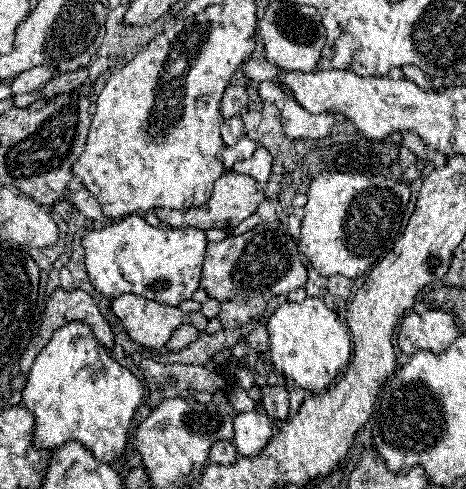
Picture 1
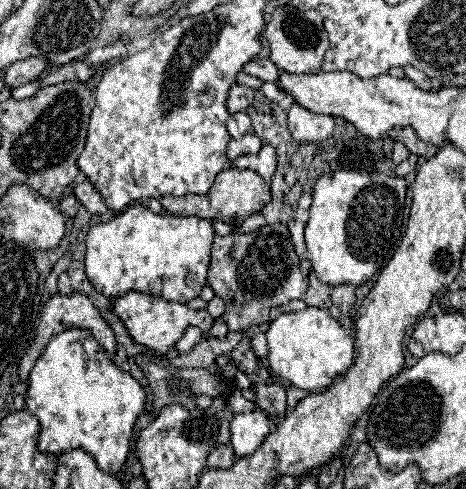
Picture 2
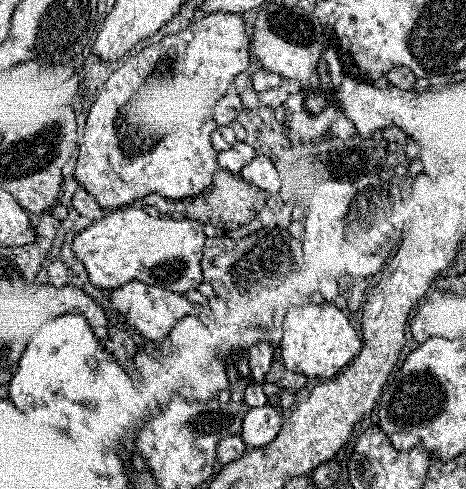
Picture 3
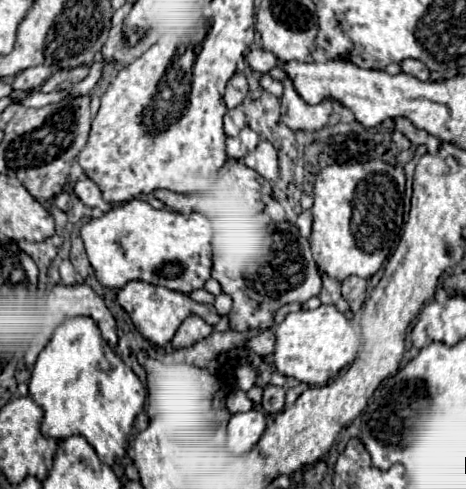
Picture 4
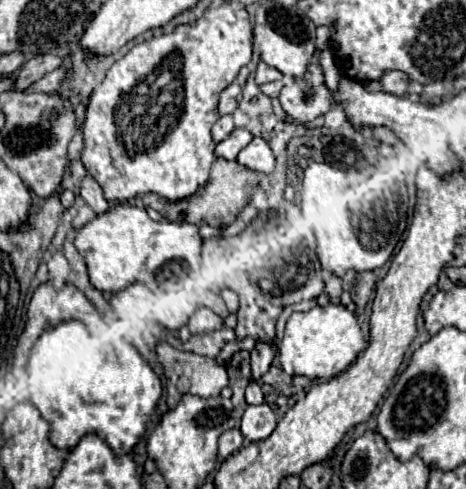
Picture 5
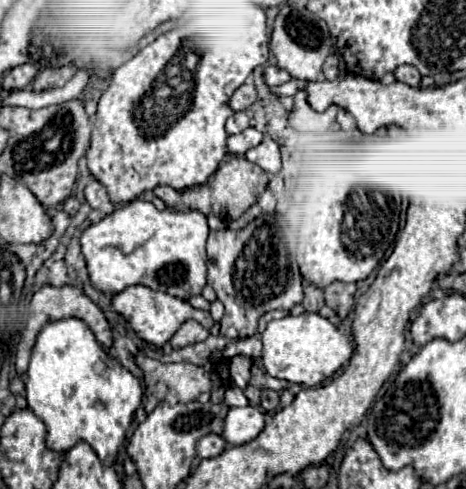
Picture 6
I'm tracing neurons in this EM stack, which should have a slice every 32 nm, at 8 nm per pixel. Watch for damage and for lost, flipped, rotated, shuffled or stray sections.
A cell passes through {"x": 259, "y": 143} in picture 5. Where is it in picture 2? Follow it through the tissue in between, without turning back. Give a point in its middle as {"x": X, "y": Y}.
{"x": 264, "y": 163}

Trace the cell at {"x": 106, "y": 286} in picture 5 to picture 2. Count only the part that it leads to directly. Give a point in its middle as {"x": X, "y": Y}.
{"x": 140, "y": 252}

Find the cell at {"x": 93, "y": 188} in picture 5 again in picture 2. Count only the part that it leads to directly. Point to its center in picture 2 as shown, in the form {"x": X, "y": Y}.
{"x": 85, "y": 192}

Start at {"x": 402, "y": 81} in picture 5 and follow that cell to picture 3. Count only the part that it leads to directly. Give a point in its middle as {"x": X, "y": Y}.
{"x": 402, "y": 78}

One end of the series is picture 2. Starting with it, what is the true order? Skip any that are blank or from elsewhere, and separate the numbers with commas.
2, 1, 4, 6, 3, 5

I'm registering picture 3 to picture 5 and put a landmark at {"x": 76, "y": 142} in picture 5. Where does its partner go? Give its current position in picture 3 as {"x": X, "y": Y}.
{"x": 72, "y": 159}

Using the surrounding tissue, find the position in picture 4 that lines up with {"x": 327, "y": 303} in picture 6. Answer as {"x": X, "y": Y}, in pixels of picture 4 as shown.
{"x": 343, "y": 296}

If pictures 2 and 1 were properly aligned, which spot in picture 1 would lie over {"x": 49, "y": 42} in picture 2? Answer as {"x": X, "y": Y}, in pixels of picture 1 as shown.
{"x": 60, "y": 50}

